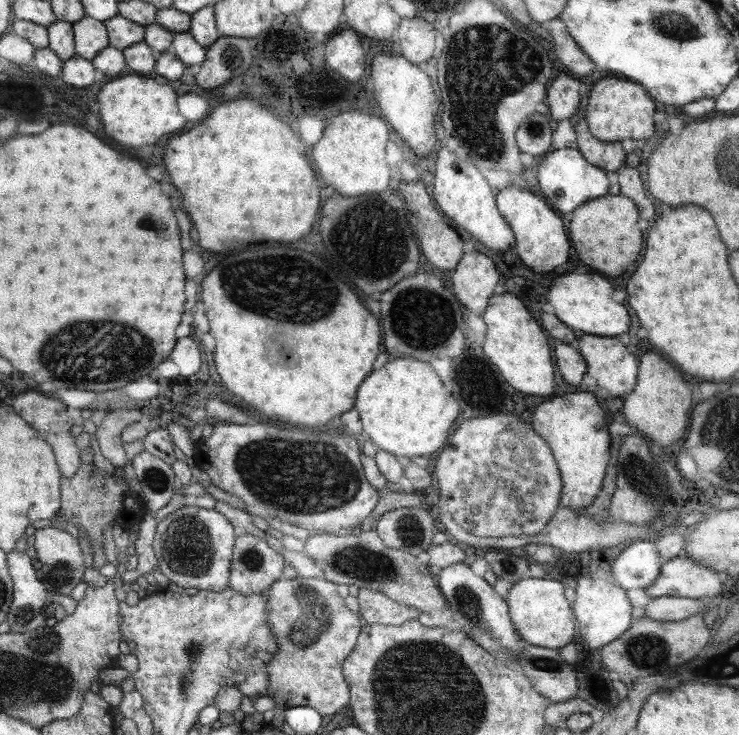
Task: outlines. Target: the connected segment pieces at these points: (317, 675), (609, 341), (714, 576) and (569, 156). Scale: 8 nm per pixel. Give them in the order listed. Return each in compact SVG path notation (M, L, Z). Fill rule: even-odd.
M298 575L294 579L280 579L276 581L270 589L264 592L268 594L268 626L270 626L270 630L272 630L272 634L274 634L274 638L276 638L276 644L278 644L278 653L272 657L272 661L268 662L268 674L270 674L268 682L271 684L268 686L267 696L272 698L275 702L275 706L278 706L279 711L296 706L310 706L316 709L321 716L330 716L330 714L336 715L336 712L340 712L342 708L346 708L348 702L350 702L350 690L348 690L348 683L343 675L343 664L346 657L354 650L358 642L358 637L360 636L360 630L362 630L364 624L362 624L362 620L358 620L356 614L352 614L352 612L346 608L344 600L342 600L342 598L338 596L338 592L336 592L336 585L337 584L332 584L328 579L318 577L305 578Z
M584 333L575 345L586 361L587 374L596 380L607 398L619 402L624 396L632 393L636 382L639 382L638 360L634 352L632 354L626 352L626 346L618 340L618 337L601 337Z
M684 554L664 561L660 576L645 593L651 599L658 597L696 598L712 601L722 590L718 572L694 562Z
M571 147L554 150L546 155L540 167L538 167L538 186L542 189L544 196L548 198L556 210L568 214L574 212L576 206L594 201L600 196L608 194L608 178L604 170L589 163L578 149Z

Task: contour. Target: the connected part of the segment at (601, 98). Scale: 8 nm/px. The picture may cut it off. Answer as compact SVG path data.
M606 78L600 80L590 96L590 104L586 108L588 126L592 126L591 133L602 142L618 142L624 138L632 140L650 139L654 134L654 100L646 94L646 90L632 81Z

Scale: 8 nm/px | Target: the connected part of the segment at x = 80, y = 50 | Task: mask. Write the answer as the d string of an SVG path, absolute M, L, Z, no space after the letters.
M80 18L73 22L75 51L78 57L92 60L104 48L108 47L108 32L103 22L94 18Z

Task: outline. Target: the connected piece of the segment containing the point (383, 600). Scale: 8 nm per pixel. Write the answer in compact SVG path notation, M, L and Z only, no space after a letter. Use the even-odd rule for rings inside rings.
M361 588L357 598L360 616L368 625L400 626L404 622L418 618L421 613L415 607L396 602L378 590Z

